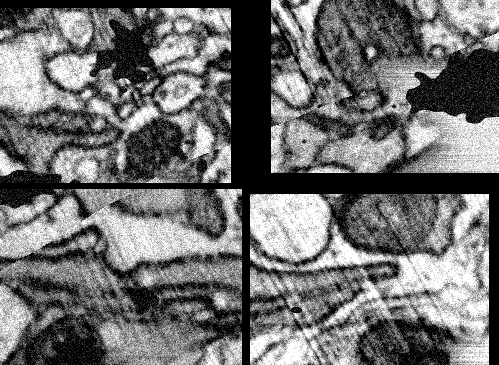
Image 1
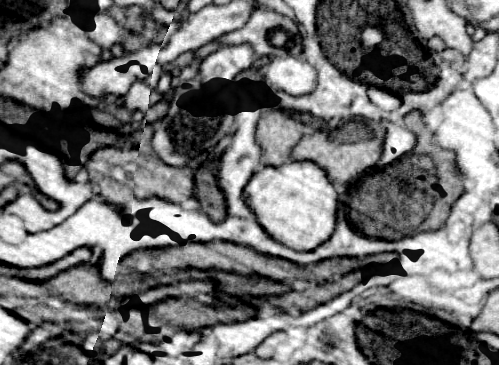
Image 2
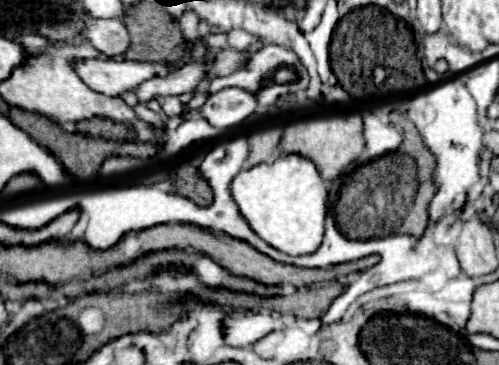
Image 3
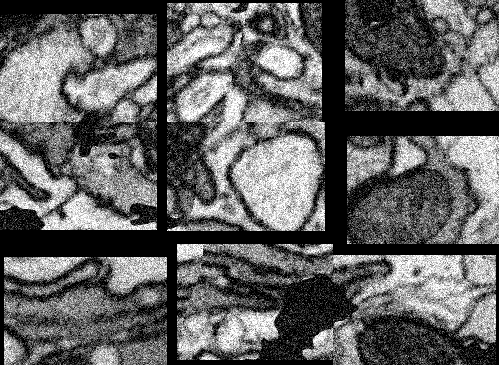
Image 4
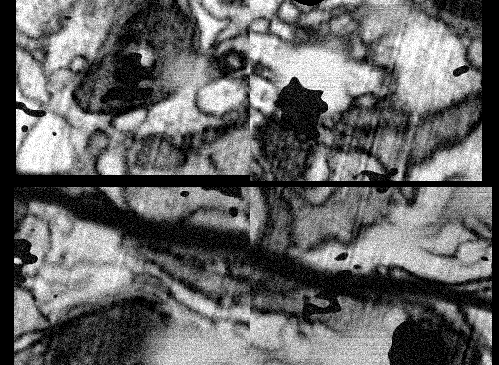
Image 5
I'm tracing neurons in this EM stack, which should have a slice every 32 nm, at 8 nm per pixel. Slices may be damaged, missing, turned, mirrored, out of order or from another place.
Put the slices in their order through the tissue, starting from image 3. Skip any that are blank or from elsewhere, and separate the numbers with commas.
3, 1, 4, 2, 5

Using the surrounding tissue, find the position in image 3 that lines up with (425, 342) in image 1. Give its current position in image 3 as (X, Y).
(412, 328)

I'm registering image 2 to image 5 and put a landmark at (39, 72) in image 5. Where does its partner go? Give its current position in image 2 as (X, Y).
(474, 53)

